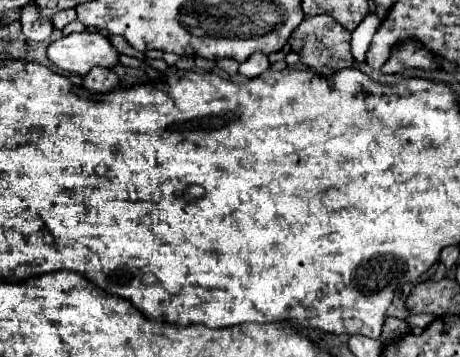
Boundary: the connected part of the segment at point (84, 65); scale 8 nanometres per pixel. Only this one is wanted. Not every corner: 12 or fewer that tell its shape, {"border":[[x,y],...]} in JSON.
{"border":[[102,32],[54,40],[48,60],[84,76],[116,66],[118,52]]}

